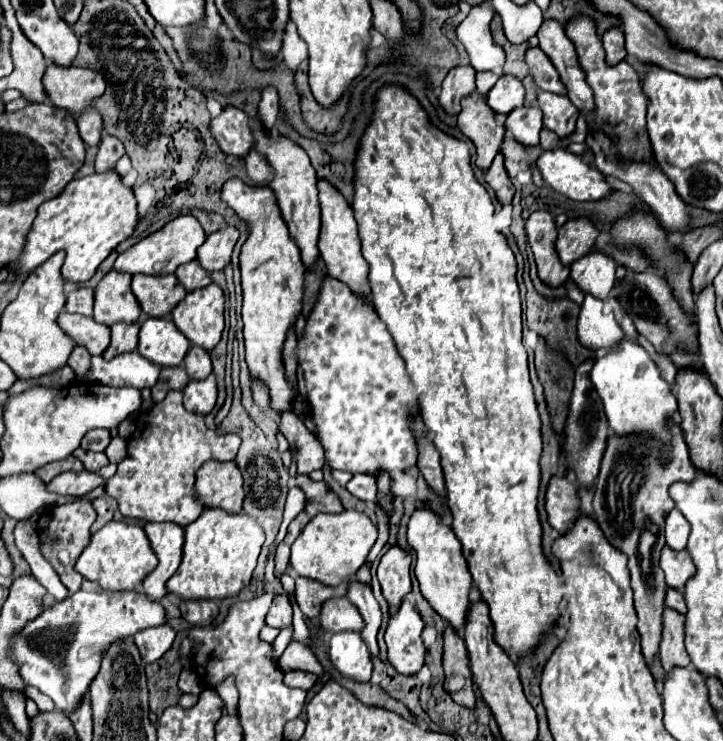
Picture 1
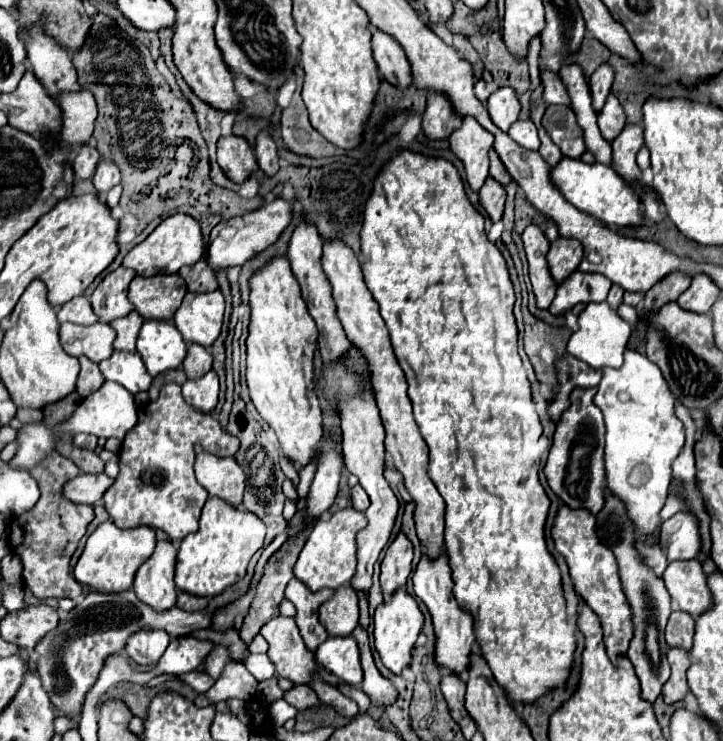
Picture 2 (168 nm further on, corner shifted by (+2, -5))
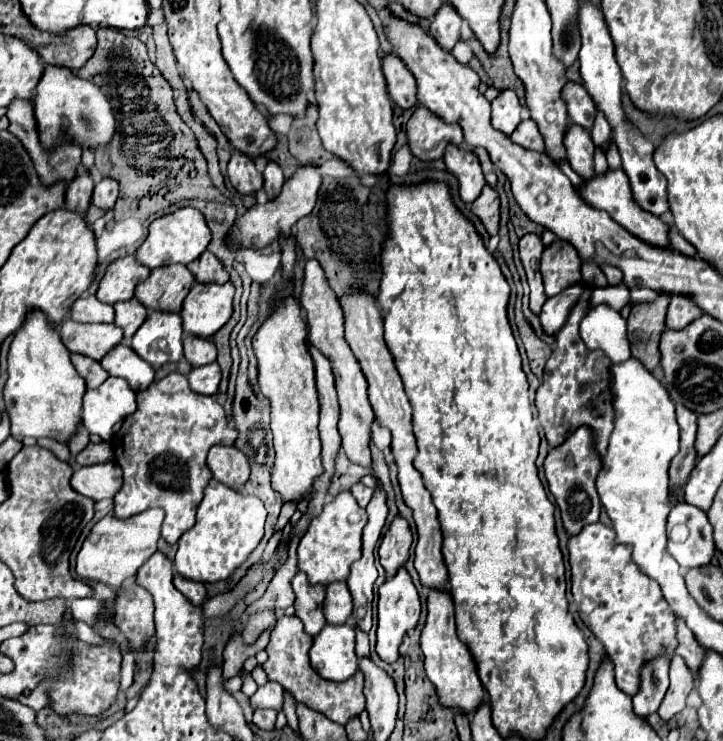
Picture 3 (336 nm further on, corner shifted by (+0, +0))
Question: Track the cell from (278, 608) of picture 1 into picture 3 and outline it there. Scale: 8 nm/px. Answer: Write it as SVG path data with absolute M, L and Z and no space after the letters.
M280 615L276 621L276 627L270 635L270 643L266 645L268 661L264 663L264 669L268 673L270 681L278 681L284 689L288 689L296 701L306 701L306 705L312 705L312 709L324 713L330 721L338 725L346 725L346 721L358 713L364 711L364 675L360 671L354 673L348 681L328 681L320 677L312 665L308 651L312 647L312 637L302 629L302 621L296 615Z

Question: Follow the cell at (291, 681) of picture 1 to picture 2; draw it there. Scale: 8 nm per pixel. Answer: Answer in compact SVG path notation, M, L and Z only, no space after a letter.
M294 686L292 690L288 690L284 694L284 700L288 704L292 704L298 712L304 712L306 708L318 708L320 706L320 698L316 696L316 692L310 686Z

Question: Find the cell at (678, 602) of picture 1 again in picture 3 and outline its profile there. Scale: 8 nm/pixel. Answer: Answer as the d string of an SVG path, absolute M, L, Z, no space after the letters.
M680 617L676 619L676 629L678 629L678 633L676 633L678 647L676 647L674 653L680 655L680 657L684 657L684 661L688 663L688 667L696 675L698 669L700 669L700 665L702 665L702 659L704 659L706 651L704 651L704 647L698 645L694 633L690 633L690 629L686 627L686 623Z

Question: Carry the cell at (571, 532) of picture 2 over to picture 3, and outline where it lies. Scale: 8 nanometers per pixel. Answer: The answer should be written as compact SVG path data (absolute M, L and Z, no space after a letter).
M600 521L586 525L578 535L568 537L568 553L570 553L570 567L572 567L572 595L576 597L576 603L580 605L584 599L594 601L594 609L590 613L580 611L580 617L590 627L590 631L596 637L600 637L600 641L604 643L604 649L614 663L616 685L624 693L634 695L638 691L640 667L644 665L644 661L660 655L664 649L666 649L668 657L674 655L676 613L672 613L672 609L670 609L668 601L662 597L662 591L656 585L656 581L652 581L650 577L640 573L636 563L632 563L630 553L628 553L628 545L616 541L616 531L612 527L606 527Z

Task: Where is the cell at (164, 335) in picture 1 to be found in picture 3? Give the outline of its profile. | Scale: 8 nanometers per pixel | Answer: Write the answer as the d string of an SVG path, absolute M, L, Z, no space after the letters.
M150 311L144 325L132 337L132 349L148 361L154 369L160 369L166 363L176 363L182 359L182 319L178 313L162 313Z

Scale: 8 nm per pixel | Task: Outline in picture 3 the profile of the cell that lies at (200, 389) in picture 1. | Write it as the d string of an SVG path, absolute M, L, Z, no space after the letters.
M210 363L204 367L196 367L192 369L192 373L188 375L190 381L190 389L200 393L200 395L216 395L218 393L218 385L220 385L220 367L218 363Z

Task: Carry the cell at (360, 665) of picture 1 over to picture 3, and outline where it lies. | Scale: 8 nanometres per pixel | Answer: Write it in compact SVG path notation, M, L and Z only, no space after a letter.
M326 625L316 637L310 649L312 667L328 681L346 681L358 669L358 657L354 653L354 627Z

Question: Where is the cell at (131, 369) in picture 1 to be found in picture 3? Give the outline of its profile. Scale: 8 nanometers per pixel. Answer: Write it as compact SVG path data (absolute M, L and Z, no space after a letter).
M116 345L102 361L102 367L116 377L122 377L128 381L132 391L144 391L154 381L154 369L144 359L136 355L136 351L130 345Z

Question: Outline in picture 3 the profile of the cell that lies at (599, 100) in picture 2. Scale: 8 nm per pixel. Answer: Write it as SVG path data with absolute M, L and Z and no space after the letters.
M598 109L596 111L596 119L594 119L594 127L592 127L592 141L600 147L608 147L610 143L610 125L608 125L608 119L606 115Z

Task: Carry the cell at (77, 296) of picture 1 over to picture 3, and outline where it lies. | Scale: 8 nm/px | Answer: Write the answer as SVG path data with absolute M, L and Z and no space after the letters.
M94 295L80 297L74 301L74 305L70 309L70 317L80 323L112 323L114 307L100 303Z

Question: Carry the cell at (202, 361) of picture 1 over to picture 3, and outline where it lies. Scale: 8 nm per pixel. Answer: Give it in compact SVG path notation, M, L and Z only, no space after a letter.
M186 335L184 337L184 357L192 367L202 367L202 365L216 361L216 347L208 339Z

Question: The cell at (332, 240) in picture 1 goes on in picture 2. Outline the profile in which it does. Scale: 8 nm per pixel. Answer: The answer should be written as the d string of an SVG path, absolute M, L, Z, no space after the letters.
M324 242L322 266L332 284L338 320L342 322L350 344L360 350L360 354L366 358L366 362L370 366L372 390L374 390L380 418L382 418L382 424L386 430L384 446L386 446L386 452L394 458L394 466L404 476L404 486L414 500L414 506L416 506L414 520L416 520L416 532L418 532L422 550L428 558L434 560L444 550L444 500L442 500L440 492L436 490L434 482L428 478L428 446L422 440L420 430L414 422L412 402L406 394L408 384L406 384L404 372L398 366L398 360L392 352L386 324L382 322L378 304L374 302L374 298L364 282L362 268L360 268L356 254L344 242Z

